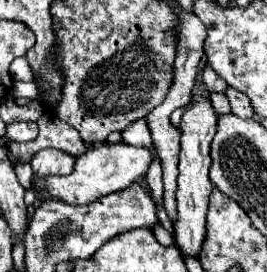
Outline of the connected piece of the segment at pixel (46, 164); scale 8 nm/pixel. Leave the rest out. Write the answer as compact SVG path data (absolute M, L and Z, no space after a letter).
M46 148L46 150L40 150L38 154L34 154L30 166L32 166L34 178L44 180L48 176L72 174L74 162L76 162L74 156L60 152L60 150L54 150L54 148Z

